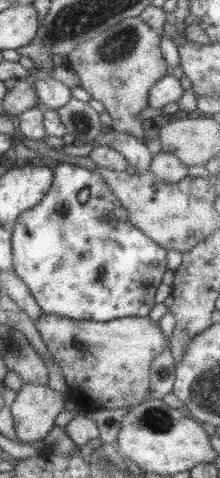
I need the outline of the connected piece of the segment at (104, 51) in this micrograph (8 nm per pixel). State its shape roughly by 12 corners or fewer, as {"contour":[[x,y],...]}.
{"contour":[[138,16],[64,57],[111,129],[139,140],[148,92],[167,74],[158,33]]}

